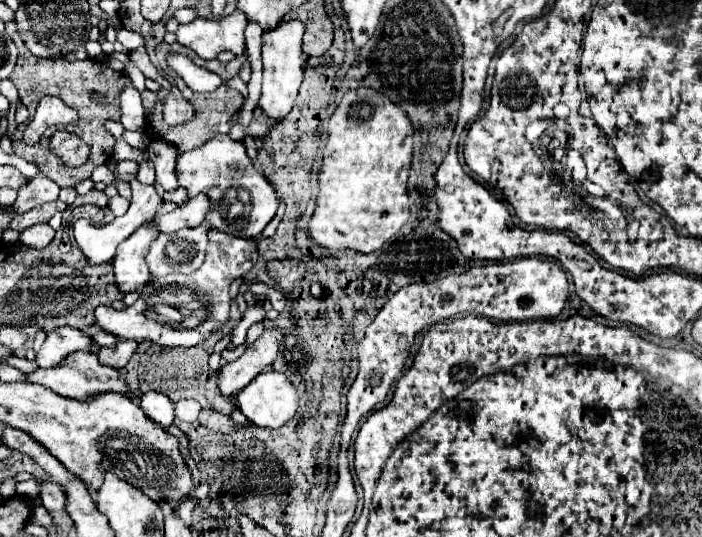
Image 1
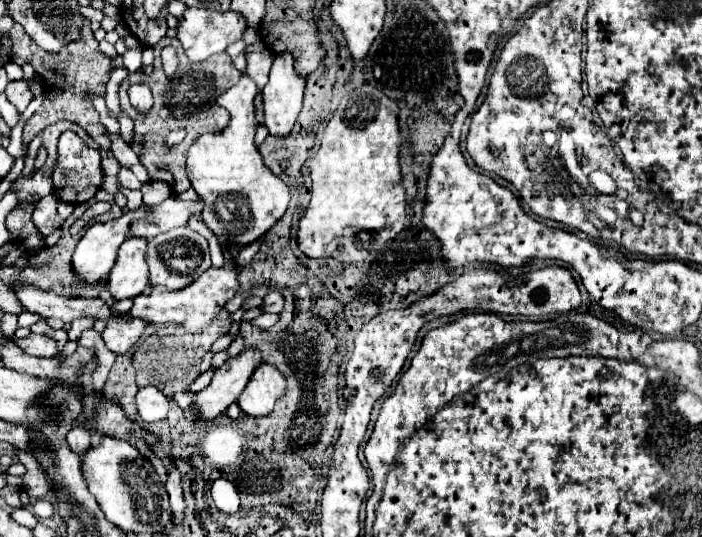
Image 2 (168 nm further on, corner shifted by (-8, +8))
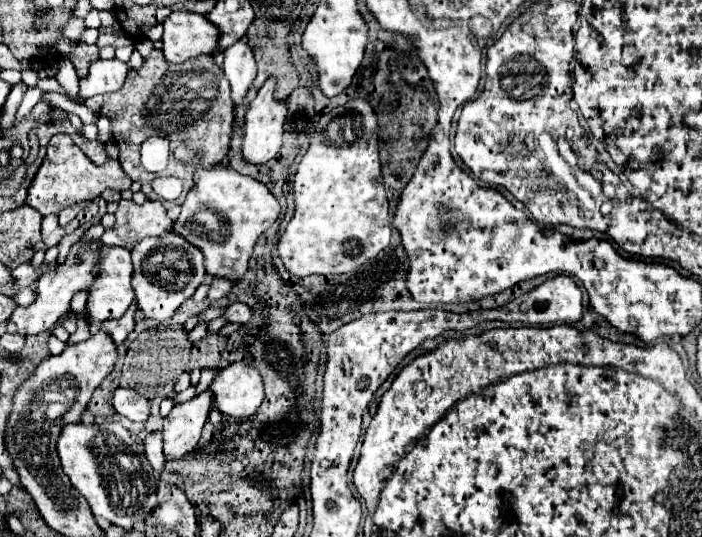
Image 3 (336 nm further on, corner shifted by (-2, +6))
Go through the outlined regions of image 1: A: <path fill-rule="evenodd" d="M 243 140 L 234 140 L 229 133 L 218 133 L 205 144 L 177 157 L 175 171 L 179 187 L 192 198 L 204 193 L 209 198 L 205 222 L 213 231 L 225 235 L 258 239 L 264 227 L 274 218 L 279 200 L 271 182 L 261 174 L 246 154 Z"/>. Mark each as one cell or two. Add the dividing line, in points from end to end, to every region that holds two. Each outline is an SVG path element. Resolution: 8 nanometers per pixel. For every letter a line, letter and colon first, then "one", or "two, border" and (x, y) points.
A: one

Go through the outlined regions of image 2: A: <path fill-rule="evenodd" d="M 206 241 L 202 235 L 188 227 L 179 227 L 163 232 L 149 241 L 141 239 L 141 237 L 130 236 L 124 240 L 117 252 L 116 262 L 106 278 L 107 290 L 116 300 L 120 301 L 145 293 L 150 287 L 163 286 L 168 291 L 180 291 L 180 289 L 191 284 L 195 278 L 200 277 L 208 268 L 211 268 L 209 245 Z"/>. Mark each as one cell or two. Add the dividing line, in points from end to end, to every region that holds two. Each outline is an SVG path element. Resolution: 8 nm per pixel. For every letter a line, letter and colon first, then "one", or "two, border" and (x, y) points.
A: two, border (148, 241), (145, 258), (148, 267), (148, 284), (150, 286)

